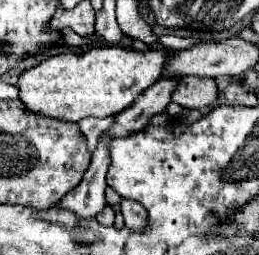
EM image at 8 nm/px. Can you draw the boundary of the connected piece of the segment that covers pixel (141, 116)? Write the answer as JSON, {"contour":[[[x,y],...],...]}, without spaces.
{"contour":[[[167,75],[161,77],[155,85],[151,85],[147,91],[143,91],[143,95],[139,95],[139,99],[135,99],[135,103],[127,111],[121,111],[117,115],[115,125],[107,131],[107,135],[127,137],[131,133],[143,129],[153,115],[165,111],[177,83],[179,83],[179,77],[167,77]]]}

